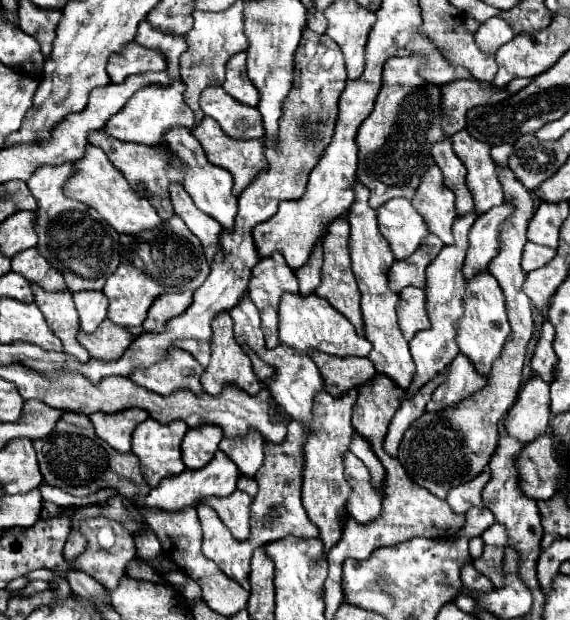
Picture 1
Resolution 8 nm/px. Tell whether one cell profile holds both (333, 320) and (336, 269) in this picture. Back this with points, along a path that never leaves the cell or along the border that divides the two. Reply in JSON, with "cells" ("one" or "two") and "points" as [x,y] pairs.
{"cells":"two","points":[[314,293],[320,296],[320,298],[328,300],[338,312],[341,312],[350,320],[359,335],[365,335]]}

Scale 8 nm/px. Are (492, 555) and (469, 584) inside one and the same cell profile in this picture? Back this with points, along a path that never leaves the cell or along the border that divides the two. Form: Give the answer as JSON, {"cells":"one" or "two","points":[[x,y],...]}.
{"cells":"two","points":[[470,562],[476,570],[493,582],[495,588]]}

